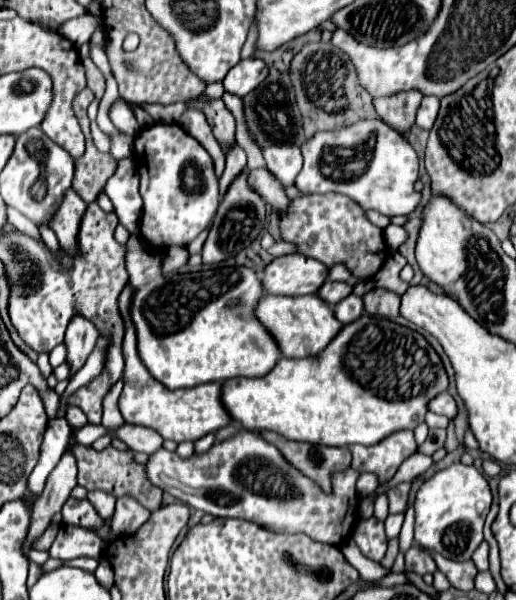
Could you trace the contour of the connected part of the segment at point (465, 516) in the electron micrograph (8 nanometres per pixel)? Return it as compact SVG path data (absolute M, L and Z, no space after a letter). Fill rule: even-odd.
M456 462L436 472L418 490L414 504L416 508L414 540L426 550L440 552L442 556L456 562L466 562L482 542L482 526L490 506L492 506L492 492L486 478L474 466Z

